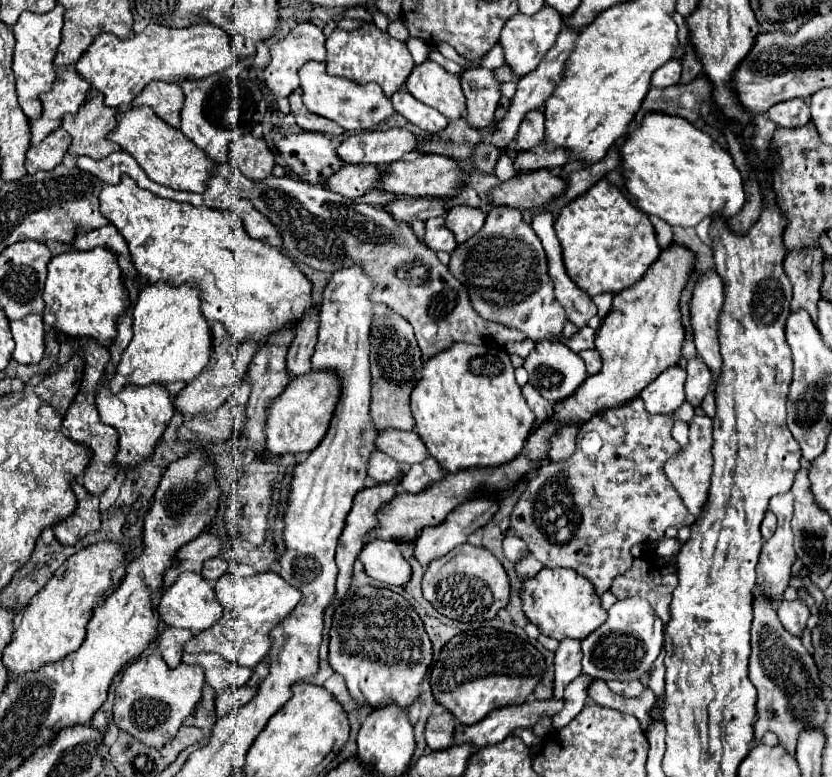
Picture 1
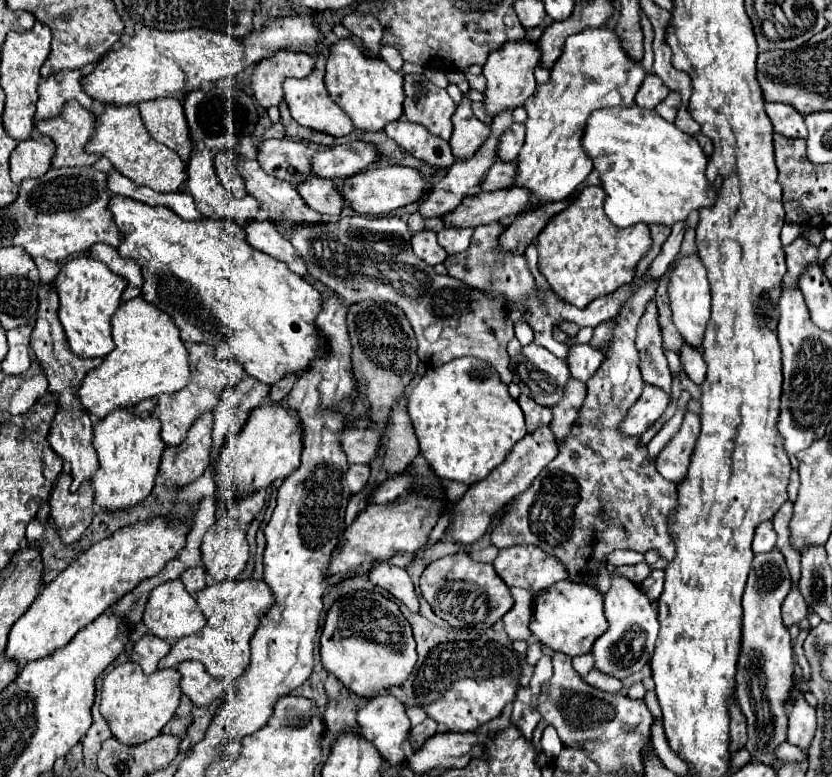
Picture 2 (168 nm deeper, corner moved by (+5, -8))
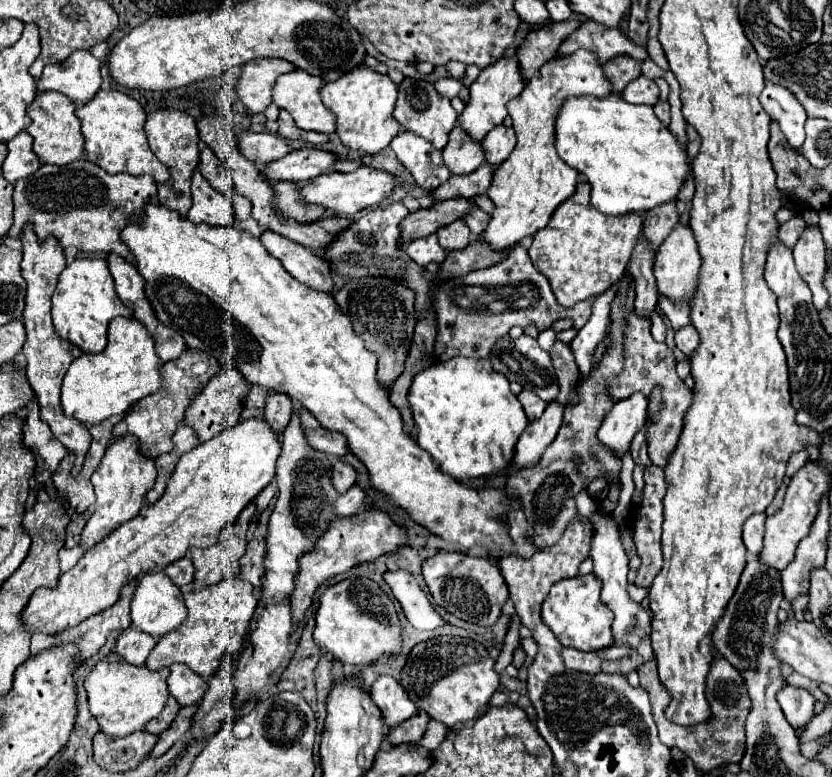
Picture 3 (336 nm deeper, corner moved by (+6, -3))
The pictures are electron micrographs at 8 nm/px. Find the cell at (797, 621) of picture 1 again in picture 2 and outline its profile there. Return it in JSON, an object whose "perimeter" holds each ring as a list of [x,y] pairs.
{"perimeter":[[[792,589],[786,597],[786,601],[782,603],[782,621],[784,621],[784,625],[786,627],[798,625],[806,615],[808,615],[808,609],[806,609],[806,603],[804,603],[800,591]]]}

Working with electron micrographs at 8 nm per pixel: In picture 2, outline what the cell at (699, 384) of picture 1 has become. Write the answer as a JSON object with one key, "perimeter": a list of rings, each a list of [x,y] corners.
{"perimeter":[[[684,345],[682,353],[680,353],[680,359],[682,359],[682,365],[684,365],[684,371],[686,371],[688,379],[696,385],[702,385],[704,377],[706,377],[706,363],[704,363],[702,353],[698,349],[690,347],[690,345]]]}

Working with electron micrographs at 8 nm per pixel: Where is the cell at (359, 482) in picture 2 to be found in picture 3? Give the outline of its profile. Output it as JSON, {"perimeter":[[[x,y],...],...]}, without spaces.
{"perimeter":[[[337,462],[331,470],[331,478],[333,478],[333,486],[339,494],[345,494],[353,484],[355,484],[355,478],[357,478],[357,472],[353,470],[353,466],[345,464],[345,462]]]}

